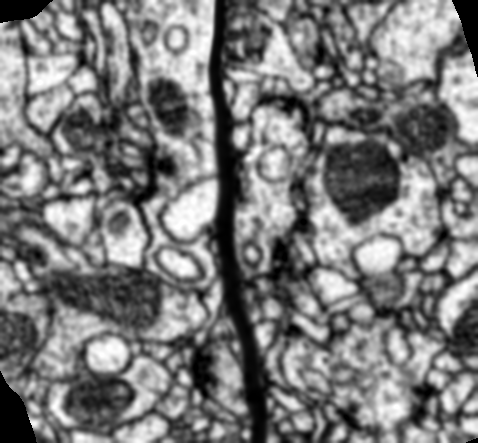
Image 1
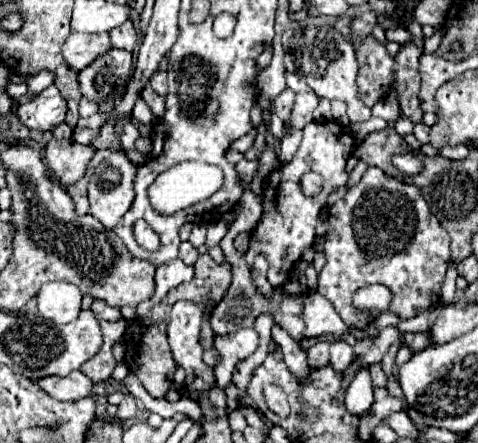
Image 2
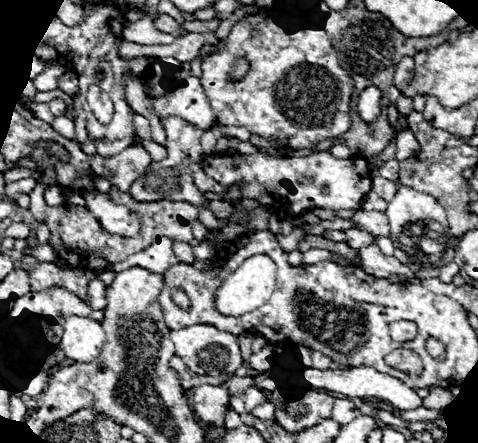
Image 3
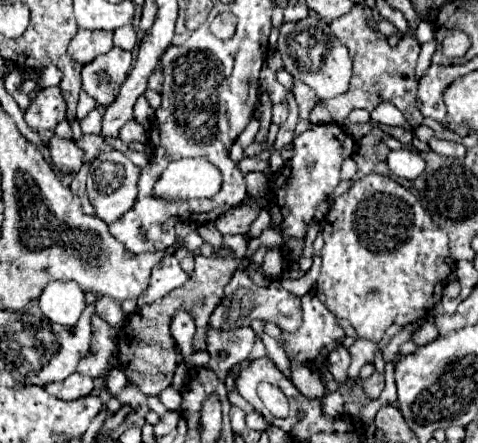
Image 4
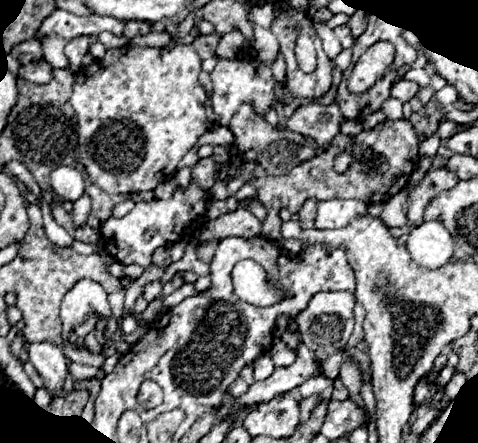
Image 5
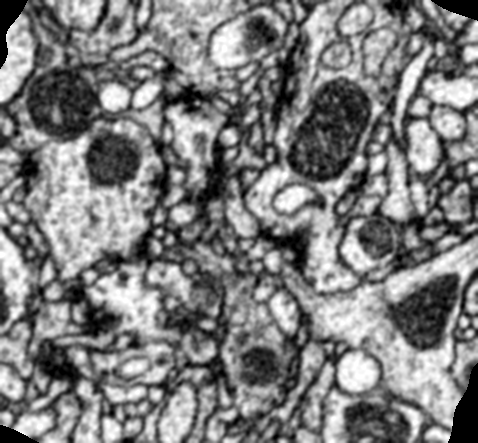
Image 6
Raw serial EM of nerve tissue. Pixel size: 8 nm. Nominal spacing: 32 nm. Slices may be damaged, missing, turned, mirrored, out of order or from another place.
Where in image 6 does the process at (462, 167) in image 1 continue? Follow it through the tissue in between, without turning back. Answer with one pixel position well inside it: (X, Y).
(4, 125)

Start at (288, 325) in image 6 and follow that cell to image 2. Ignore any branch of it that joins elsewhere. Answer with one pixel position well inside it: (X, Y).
(171, 275)

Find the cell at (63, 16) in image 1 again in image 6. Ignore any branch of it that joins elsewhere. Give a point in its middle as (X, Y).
(466, 54)

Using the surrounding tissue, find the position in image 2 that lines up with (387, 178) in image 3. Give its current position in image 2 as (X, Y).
(349, 112)

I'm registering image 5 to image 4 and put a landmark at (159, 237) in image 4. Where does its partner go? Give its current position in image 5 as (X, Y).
(315, 251)

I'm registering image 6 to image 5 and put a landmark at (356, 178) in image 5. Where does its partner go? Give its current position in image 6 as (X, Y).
(263, 344)

